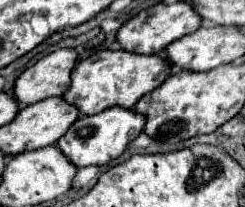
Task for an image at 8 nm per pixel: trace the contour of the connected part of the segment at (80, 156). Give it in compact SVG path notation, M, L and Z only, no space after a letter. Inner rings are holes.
M110 107L104 109L102 113L96 115L86 115L86 117L78 117L68 133L64 133L64 137L60 137L60 141L56 141L58 149L68 157L68 161L72 161L72 165L76 167L84 167L84 165L106 165L112 159L116 159L126 147L128 143L142 133L144 127L144 117L136 115L132 109L124 109L124 107Z

